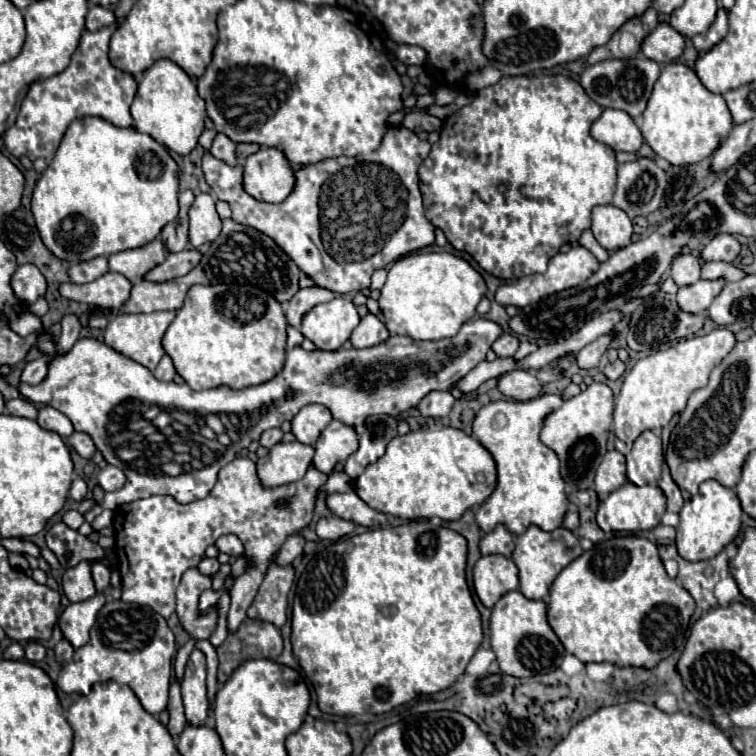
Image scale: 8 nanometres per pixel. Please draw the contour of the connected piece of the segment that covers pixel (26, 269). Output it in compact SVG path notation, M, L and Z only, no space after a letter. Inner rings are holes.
M21 265L11 277L11 289L19 301L35 303L37 297L45 295L47 283L39 269L35 269L35 265Z

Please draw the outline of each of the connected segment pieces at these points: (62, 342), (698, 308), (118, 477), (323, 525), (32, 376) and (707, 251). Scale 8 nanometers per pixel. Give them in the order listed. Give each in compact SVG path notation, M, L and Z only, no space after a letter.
M67 315L63 317L61 321L61 337L57 341L57 353L67 353L71 351L71 347L75 345L75 341L79 339L79 333L81 333L81 323L75 315Z
M699 279L695 285L687 285L677 291L677 303L687 313L703 313L709 309L711 301L721 293L723 285L725 279Z
M107 465L105 469L99 471L97 481L99 481L99 485L103 487L103 491L115 491L115 489L121 489L121 487L123 487L125 475L123 475L123 471L121 471L119 467Z
M323 517L317 521L317 537L319 539L331 539L331 541L337 541L345 535L351 535L355 529L355 523L353 521L345 521L345 519L339 519L339 517Z
M39 357L31 363L27 363L21 373L21 381L27 385L39 385L47 377L49 363L51 363L51 357Z
M719 233L701 249L701 259L733 263L739 257L739 251L741 251L741 243L733 235Z

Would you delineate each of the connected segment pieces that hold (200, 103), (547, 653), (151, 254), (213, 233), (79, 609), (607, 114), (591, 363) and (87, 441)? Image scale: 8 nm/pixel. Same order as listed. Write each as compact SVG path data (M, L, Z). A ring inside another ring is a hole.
M159 59L143 73L139 89L135 93L135 101L131 105L131 115L137 131L151 135L155 141L163 143L167 149L179 155L187 155L197 145L197 139L203 133L205 101L199 97L191 77L177 63Z
M519 591L503 595L491 613L491 649L497 655L497 663L503 673L513 677L533 677L539 673L555 671L563 657L565 647L547 623L547 605L543 601L531 601Z
M153 239L151 243L147 243L143 247L109 255L109 271L121 273L131 283L135 283L135 281L141 281L147 271L161 265L165 261L165 255L167 255L167 251L165 251L161 239Z
M197 193L189 209L189 241L193 247L215 241L221 233L221 219L215 209L215 197L211 193Z
M97 593L87 601L81 603L71 603L59 619L59 627L65 635L65 639L77 649L83 647L89 641L89 629L93 627L97 619L97 611L103 607L105 595Z
M605 109L593 123L591 135L615 151L637 153L643 145L643 135L633 117L617 109Z
M603 335L603 337L595 339L591 345L583 347L583 349L577 353L577 357L575 357L577 365L579 365L581 369L593 369L593 367L597 367L597 365L599 365L599 359L601 359L601 355L607 351L609 343L611 343L611 337L609 337L609 335Z
M75 431L75 433L69 437L69 445L75 447L77 453L79 453L81 457L87 457L87 459L93 457L93 453L97 451L97 447L95 447L91 435L87 435L87 433L79 433L79 431Z

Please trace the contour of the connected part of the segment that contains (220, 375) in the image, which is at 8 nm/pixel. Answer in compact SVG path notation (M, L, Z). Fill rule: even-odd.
M193 285L185 297L183 307L177 311L173 323L165 331L163 349L173 359L177 373L195 391L229 385L231 389L243 389L273 379L285 363L285 341L287 341L287 319L281 303L267 291L233 285ZM241 315L261 315L249 323L241 323Z

